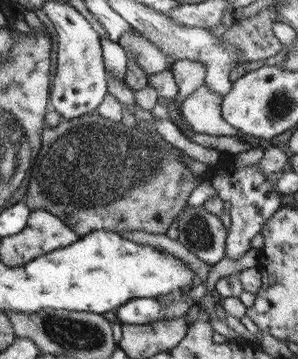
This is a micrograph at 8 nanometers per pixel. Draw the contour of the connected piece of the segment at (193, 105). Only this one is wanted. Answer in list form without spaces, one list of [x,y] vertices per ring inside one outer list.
[[[208,84],[198,88],[182,102],[180,108],[183,118],[194,132],[209,136],[237,136],[246,139],[243,132],[227,124],[222,117],[222,97],[215,94]]]

